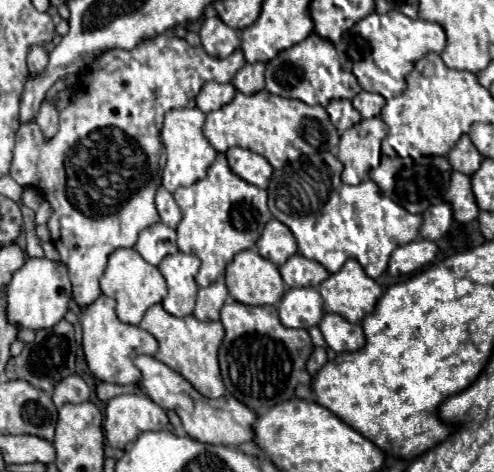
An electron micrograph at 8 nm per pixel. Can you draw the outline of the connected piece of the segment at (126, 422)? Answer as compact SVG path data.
M118 395L108 401L104 415L104 435L110 447L124 449L144 431L162 431L168 415L146 395Z

